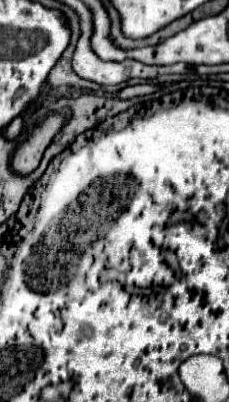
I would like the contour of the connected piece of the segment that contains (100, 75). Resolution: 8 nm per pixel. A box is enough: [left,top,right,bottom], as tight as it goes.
[71,36,187,84]

